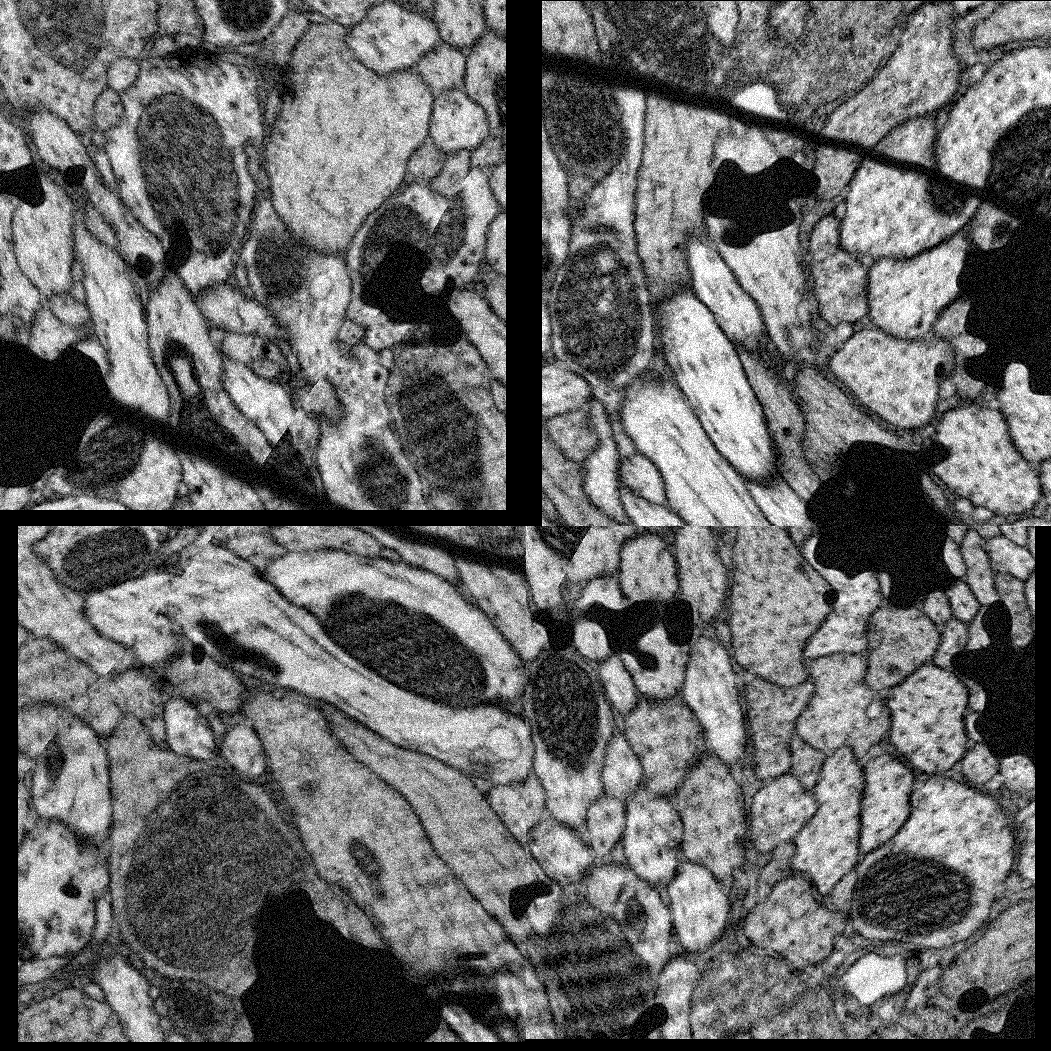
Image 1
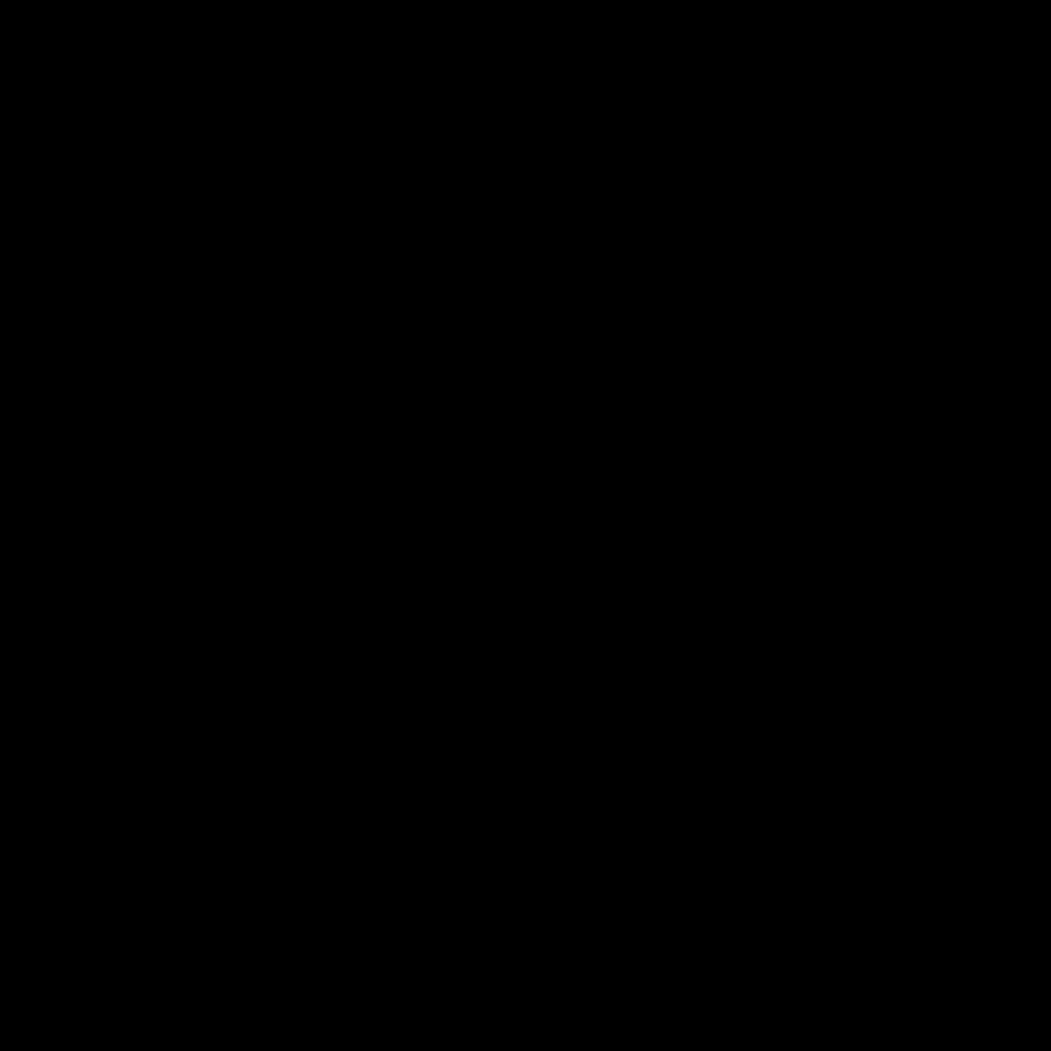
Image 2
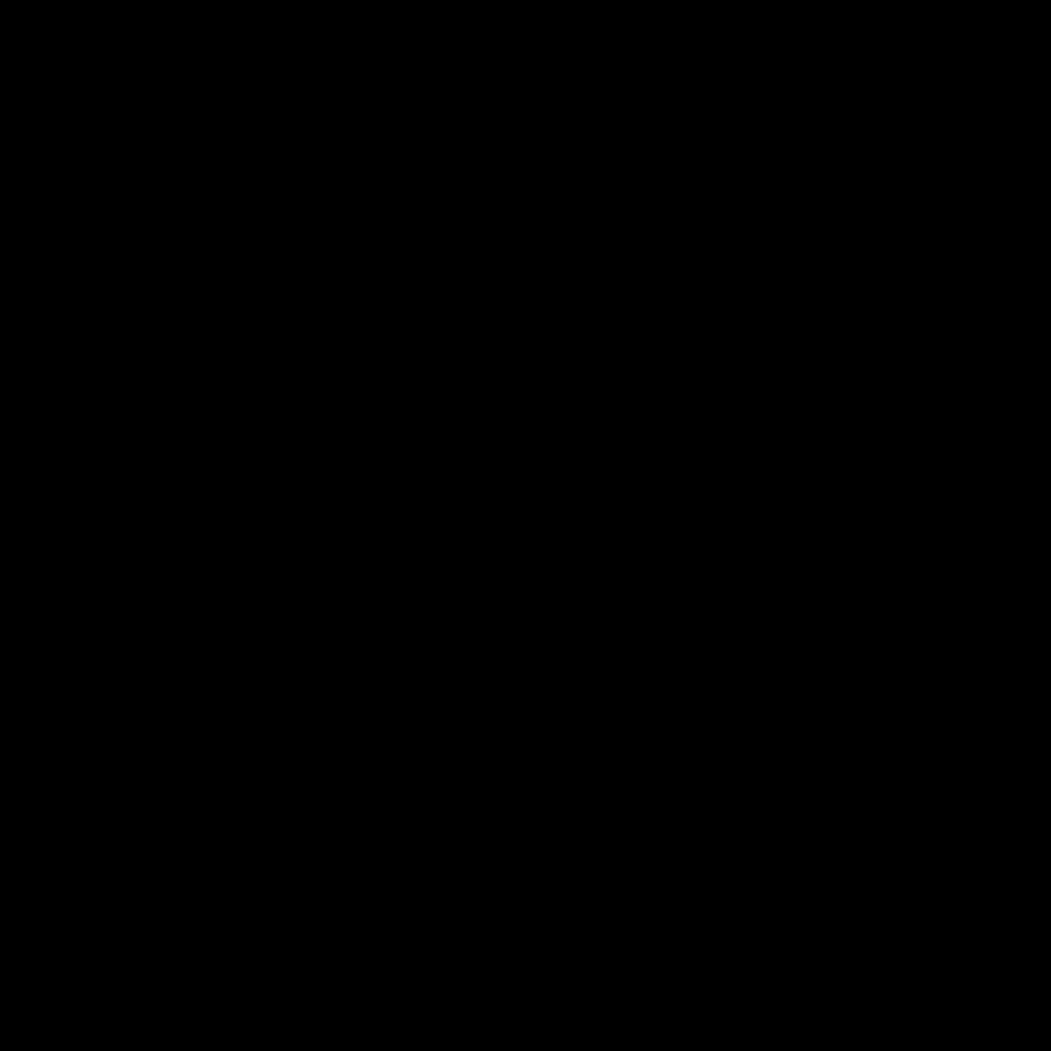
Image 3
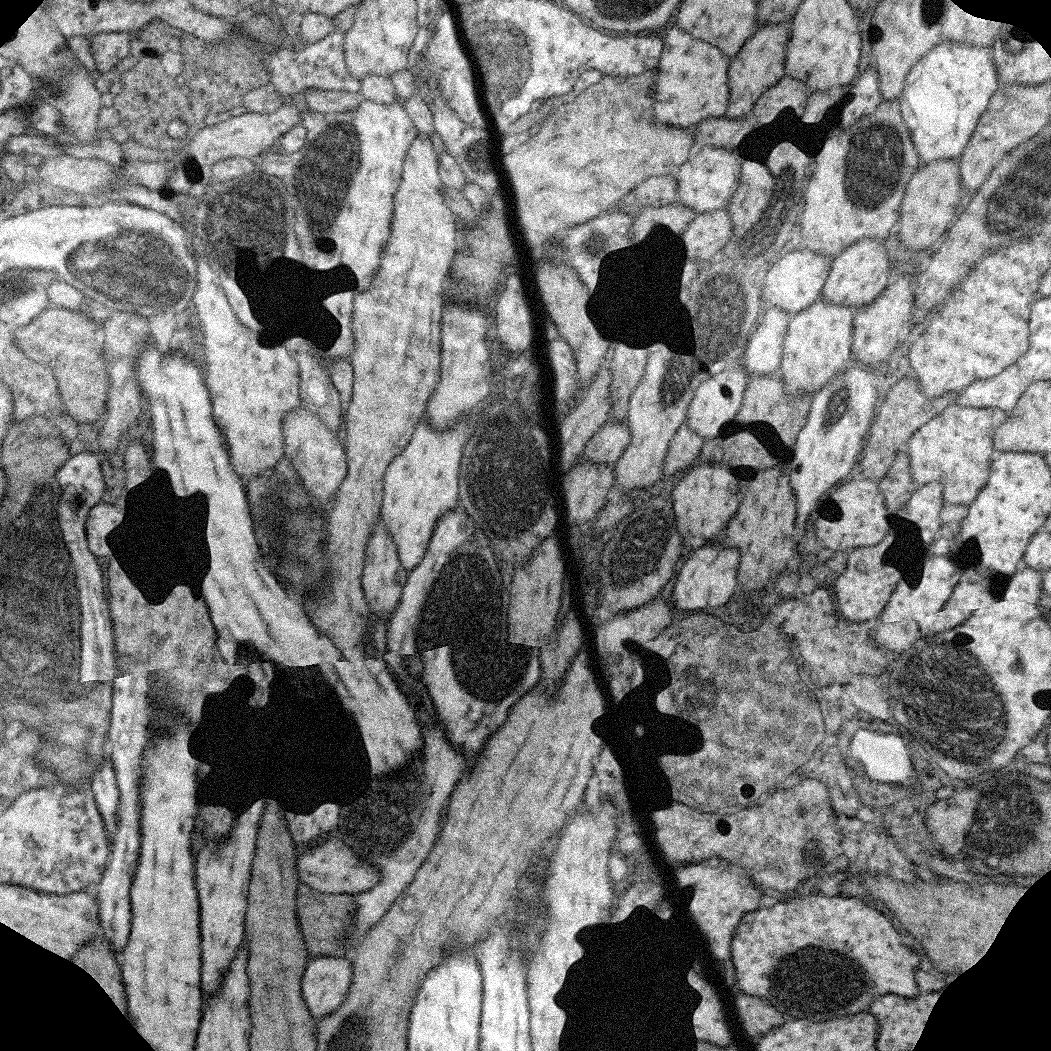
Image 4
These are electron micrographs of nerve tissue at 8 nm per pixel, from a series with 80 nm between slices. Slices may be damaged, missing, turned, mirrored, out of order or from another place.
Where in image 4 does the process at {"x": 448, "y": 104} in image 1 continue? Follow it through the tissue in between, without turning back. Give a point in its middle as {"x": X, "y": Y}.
{"x": 707, "y": 183}

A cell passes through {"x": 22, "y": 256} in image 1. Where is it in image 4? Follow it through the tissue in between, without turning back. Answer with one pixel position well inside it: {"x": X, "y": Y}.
{"x": 378, "y": 44}

